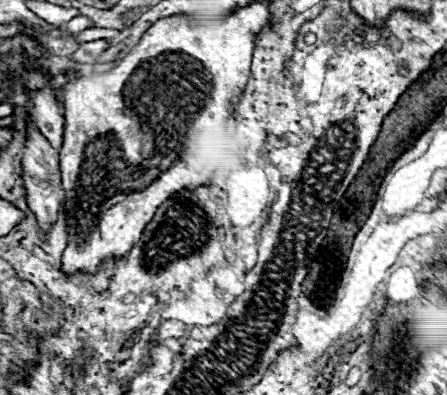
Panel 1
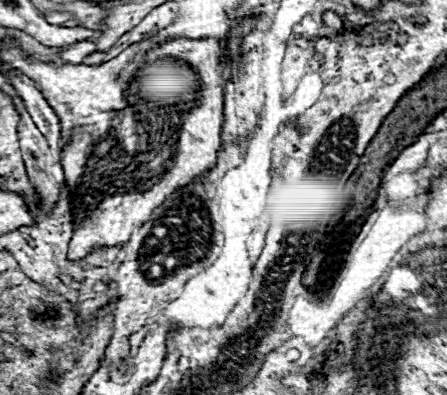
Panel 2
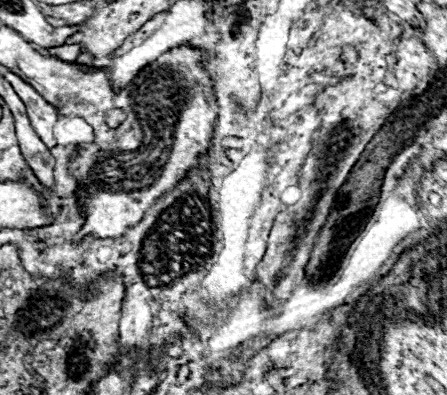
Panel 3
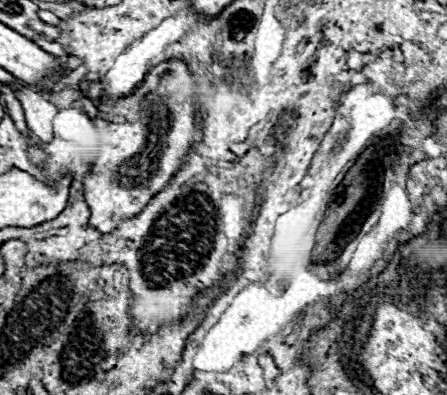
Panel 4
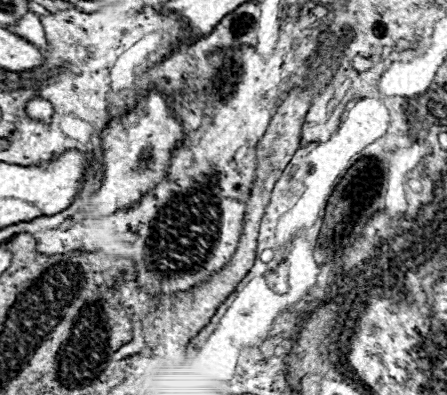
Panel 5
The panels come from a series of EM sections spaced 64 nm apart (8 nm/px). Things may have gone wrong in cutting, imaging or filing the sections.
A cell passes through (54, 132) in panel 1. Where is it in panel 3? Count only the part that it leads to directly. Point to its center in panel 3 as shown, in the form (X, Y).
(42, 115)

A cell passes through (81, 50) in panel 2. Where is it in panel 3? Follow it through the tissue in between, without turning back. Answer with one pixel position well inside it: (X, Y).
(66, 53)

